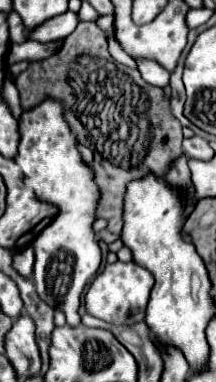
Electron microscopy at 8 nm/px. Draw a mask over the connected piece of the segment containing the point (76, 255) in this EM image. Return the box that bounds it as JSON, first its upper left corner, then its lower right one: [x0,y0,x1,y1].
[17,101,101,325]

